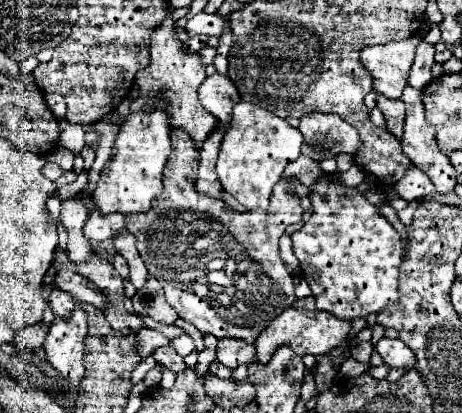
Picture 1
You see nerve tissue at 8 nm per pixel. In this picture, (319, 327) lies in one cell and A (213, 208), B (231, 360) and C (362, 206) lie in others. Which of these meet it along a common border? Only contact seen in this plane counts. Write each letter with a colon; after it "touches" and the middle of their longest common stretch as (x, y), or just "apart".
A: touches (273, 319)
B: touches (255, 352)
C: touches (328, 311)

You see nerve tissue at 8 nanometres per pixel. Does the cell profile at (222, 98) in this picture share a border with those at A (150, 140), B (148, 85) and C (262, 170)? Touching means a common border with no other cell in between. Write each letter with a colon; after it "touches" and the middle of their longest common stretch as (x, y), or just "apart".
A: apart
B: touches (203, 106)
C: touches (232, 111)

